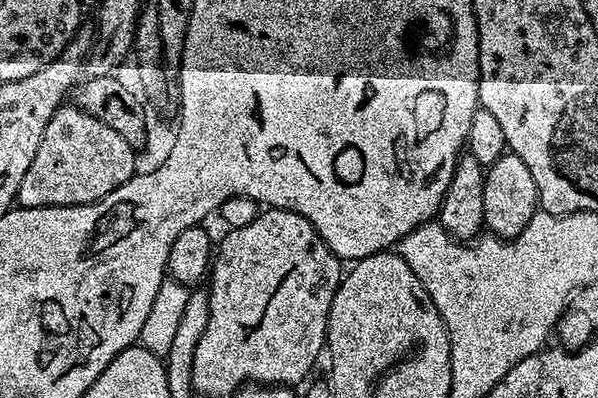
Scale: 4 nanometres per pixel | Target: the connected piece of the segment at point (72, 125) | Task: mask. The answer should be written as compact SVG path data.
M61 105L54 113L54 117L50 117L46 133L42 133L38 153L34 153L34 161L30 161L26 177L22 177L22 185L16 194L16 203L22 207L73 207L96 203L102 197L114 193L118 185L130 181L133 175L137 174L136 157L137 152L106 123L90 117L90 113L80 111L75 105Z

